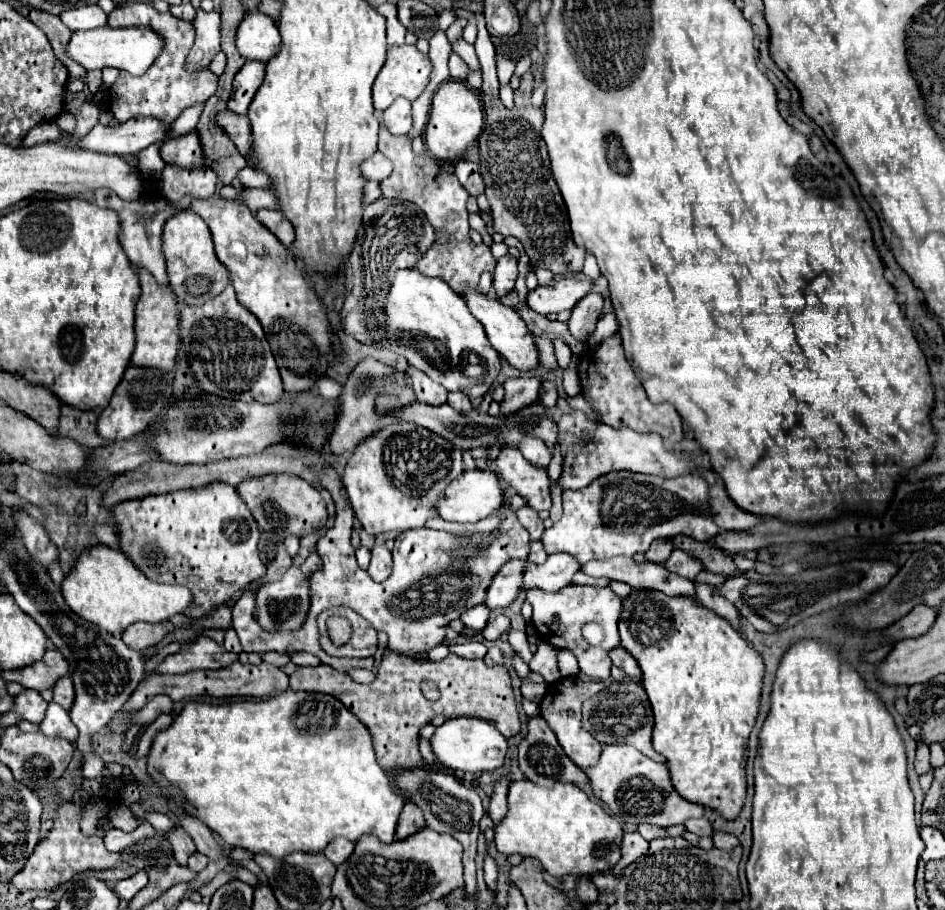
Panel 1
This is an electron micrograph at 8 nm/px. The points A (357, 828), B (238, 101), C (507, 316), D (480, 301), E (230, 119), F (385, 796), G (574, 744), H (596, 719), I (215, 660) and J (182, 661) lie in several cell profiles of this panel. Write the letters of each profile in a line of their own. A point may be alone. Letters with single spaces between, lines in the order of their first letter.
A F
B
C D
E
G
H
I J

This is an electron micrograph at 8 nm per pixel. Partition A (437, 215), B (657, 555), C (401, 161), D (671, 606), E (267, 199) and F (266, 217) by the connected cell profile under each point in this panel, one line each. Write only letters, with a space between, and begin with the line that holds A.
A C
B
D
E
F

